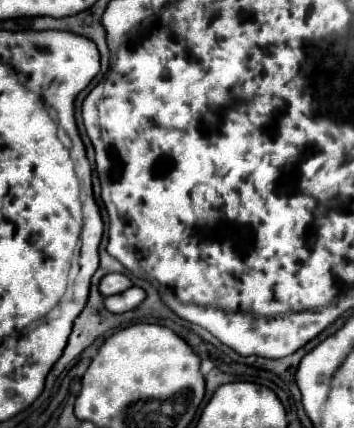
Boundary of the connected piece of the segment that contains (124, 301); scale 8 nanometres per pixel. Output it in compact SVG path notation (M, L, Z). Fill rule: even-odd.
M130 287L130 289L124 291L124 293L106 297L106 299L104 299L104 305L106 305L106 309L112 311L112 313L124 313L124 311L136 309L144 299L146 299L144 289L140 289L140 287Z

